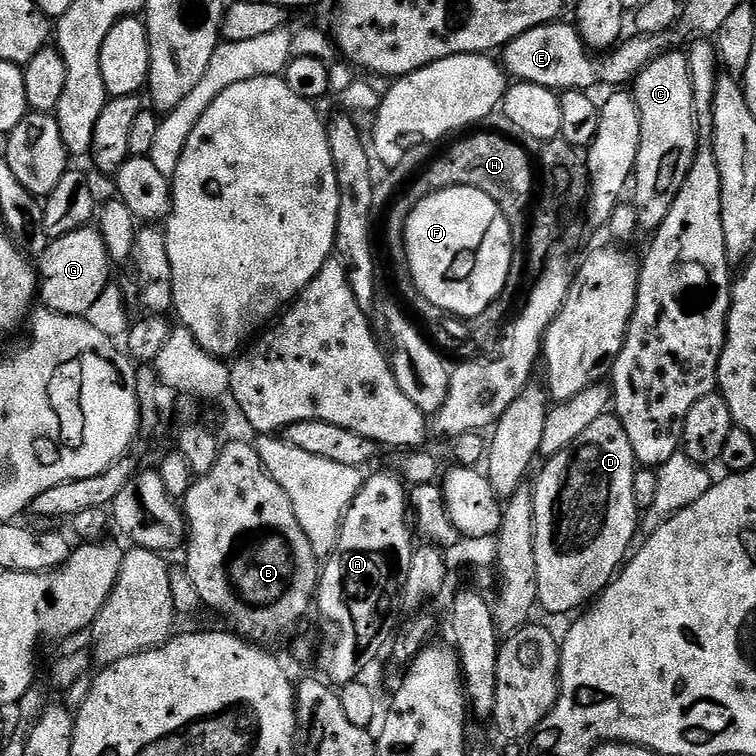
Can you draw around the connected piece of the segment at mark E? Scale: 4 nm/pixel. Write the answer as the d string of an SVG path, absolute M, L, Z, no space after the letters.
M557 22L554 24L543 24L534 26L534 30L526 30L526 34L518 34L509 44L505 44L502 49L502 67L513 81L526 84L537 84L546 86L553 90L592 90L595 84L616 84L612 86L628 86L635 81L636 75L646 67L651 60L669 51L669 37L663 36L642 36L633 35L633 40L625 39L604 54L593 54L584 44L584 39L580 36L580 31L576 29L575 23Z

